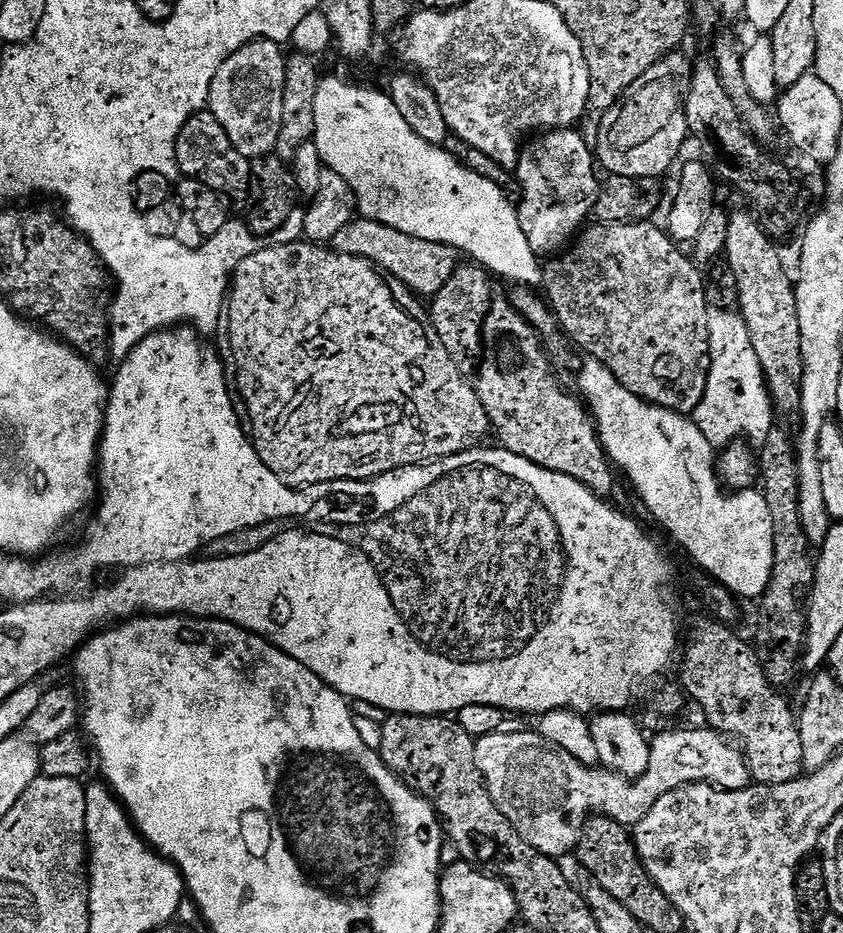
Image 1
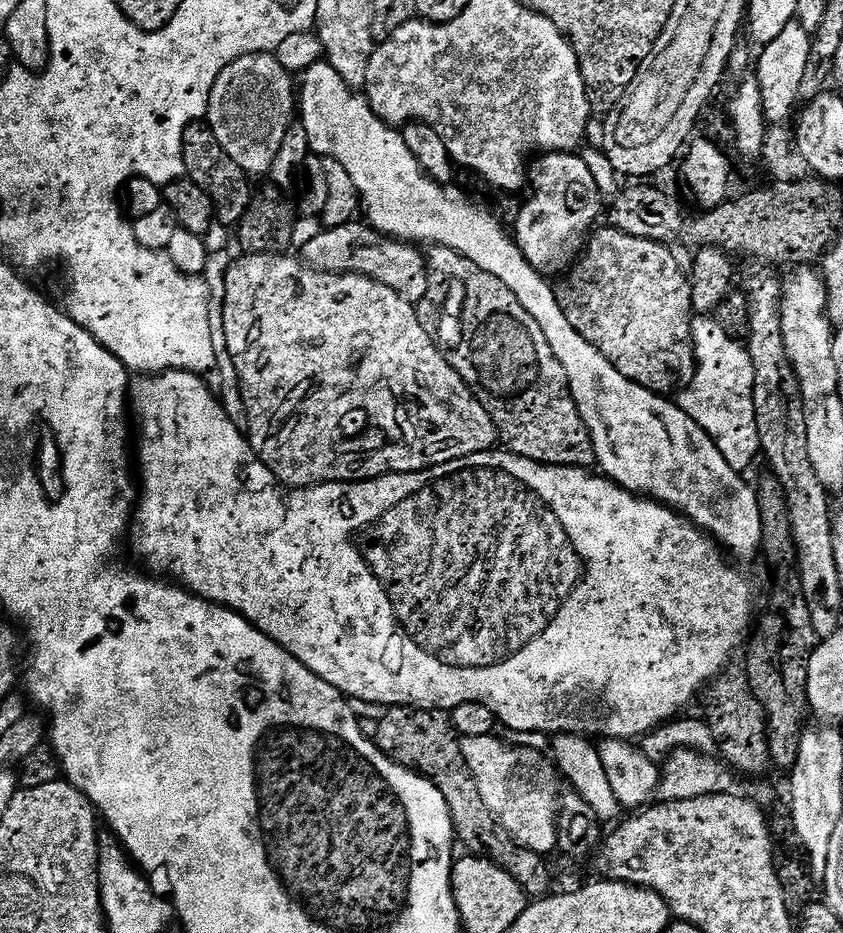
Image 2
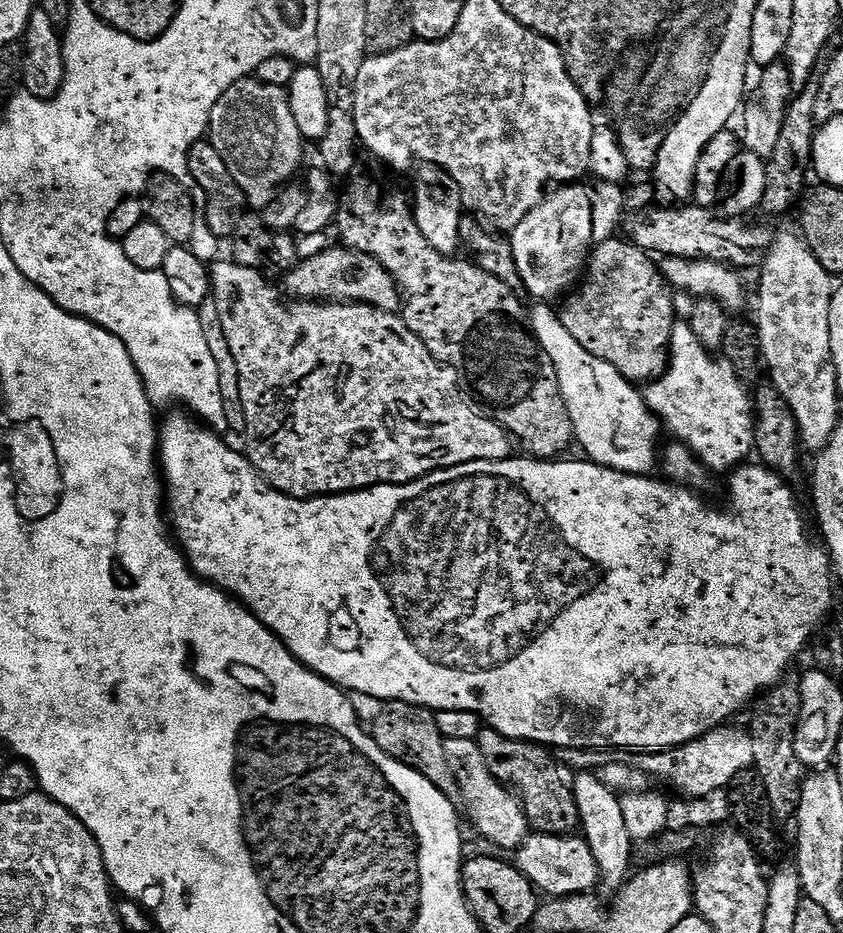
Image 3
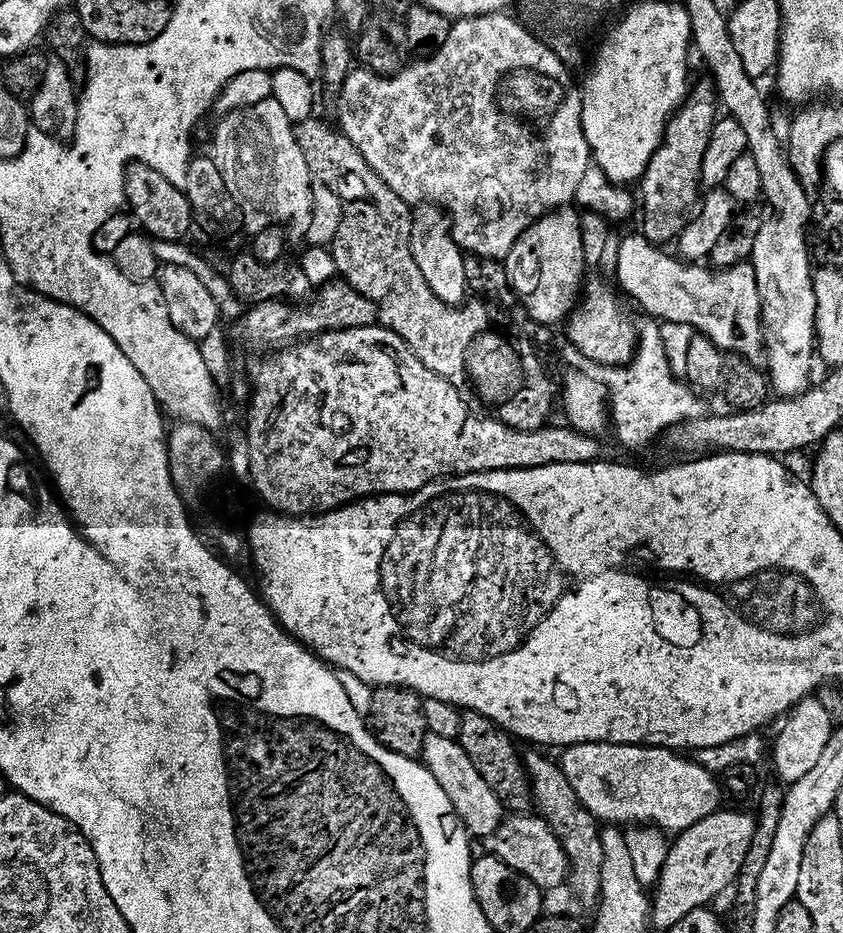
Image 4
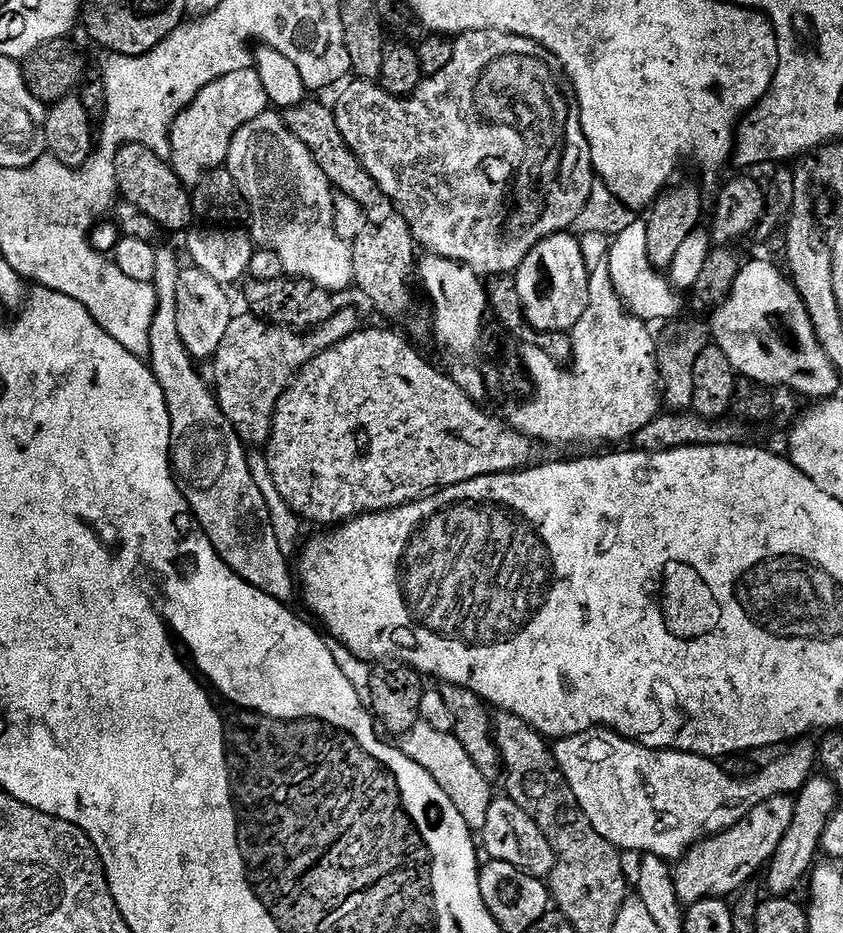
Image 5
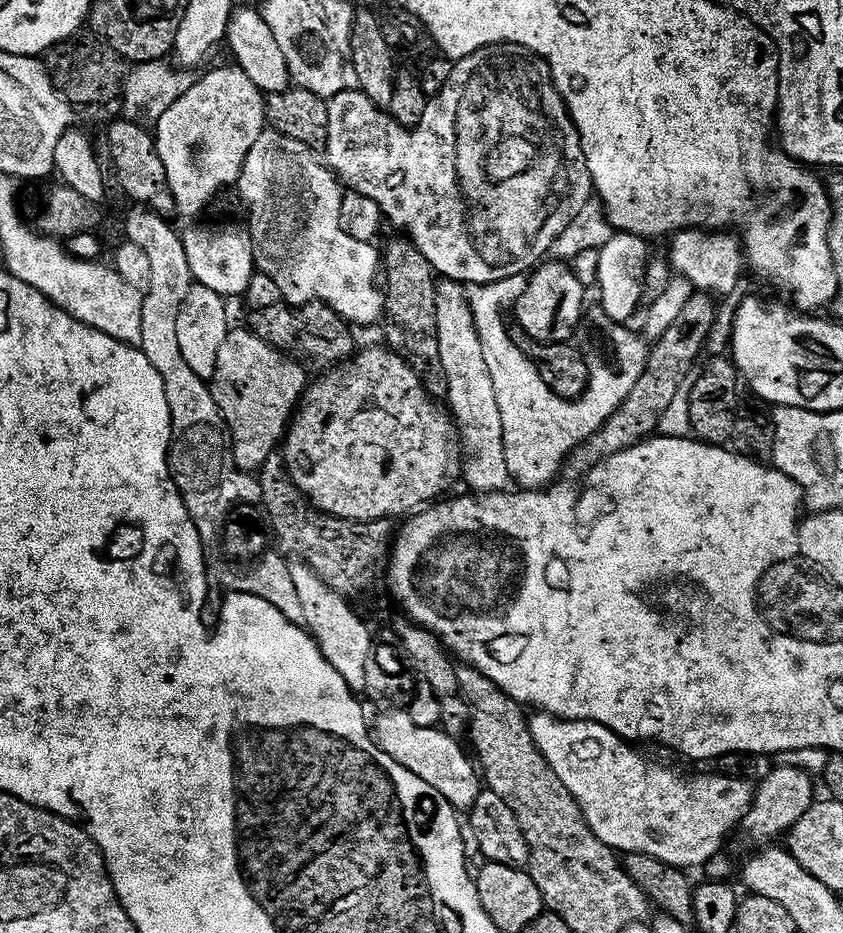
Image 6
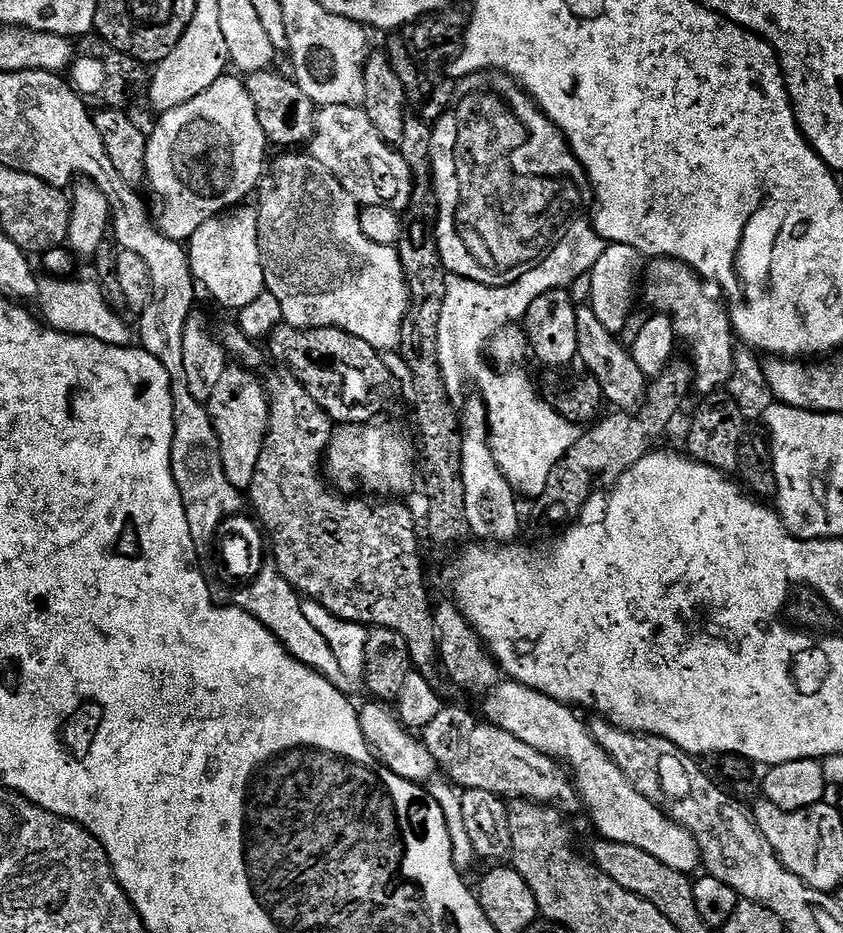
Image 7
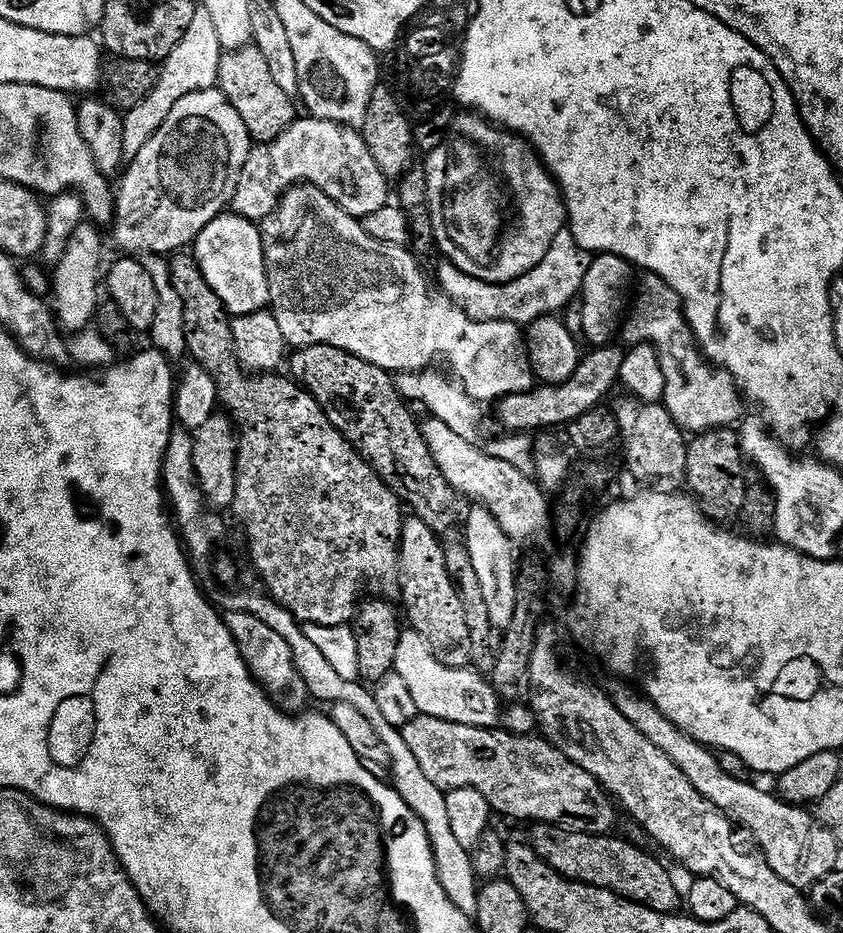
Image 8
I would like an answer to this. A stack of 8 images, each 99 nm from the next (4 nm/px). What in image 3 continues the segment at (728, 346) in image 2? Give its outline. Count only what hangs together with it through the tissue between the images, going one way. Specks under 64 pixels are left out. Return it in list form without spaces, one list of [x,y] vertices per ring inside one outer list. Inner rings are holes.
[[[684,320],[684,322],[677,321],[673,325],[668,366],[665,368],[663,376],[651,381],[651,383],[649,383],[647,387],[643,389],[642,395],[644,401],[648,403],[648,408],[651,410],[653,416],[655,416],[656,419],[660,421],[661,425],[663,425],[667,431],[669,428],[669,430],[672,431],[674,435],[676,435],[673,437],[675,437],[679,443],[683,444],[685,448],[689,448],[690,451],[692,451],[692,455],[695,456],[697,460],[699,460],[707,469],[710,469],[711,471],[713,468],[713,470],[716,472],[725,471],[724,473],[727,473],[729,470],[735,470],[741,467],[741,465],[747,461],[744,459],[746,459],[748,455],[753,455],[756,432],[754,427],[754,404],[750,399],[750,392],[747,392],[747,390],[744,389],[747,388],[745,383],[740,381],[734,368],[730,366],[730,362],[723,358],[717,358],[717,360],[715,360],[715,358],[712,356],[715,355],[713,355],[709,349],[702,347],[698,342],[697,336],[692,330],[691,323],[686,320]]]

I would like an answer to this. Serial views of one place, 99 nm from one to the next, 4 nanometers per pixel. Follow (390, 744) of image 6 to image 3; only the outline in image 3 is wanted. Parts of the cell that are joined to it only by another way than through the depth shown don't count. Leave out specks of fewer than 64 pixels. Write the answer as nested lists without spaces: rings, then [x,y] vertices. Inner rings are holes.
[[[448,739],[444,741],[444,745],[447,761],[450,762],[451,770],[455,774],[459,793],[467,801],[466,808],[475,828],[496,848],[518,849],[530,833],[528,819],[519,799],[490,774],[477,741]]]

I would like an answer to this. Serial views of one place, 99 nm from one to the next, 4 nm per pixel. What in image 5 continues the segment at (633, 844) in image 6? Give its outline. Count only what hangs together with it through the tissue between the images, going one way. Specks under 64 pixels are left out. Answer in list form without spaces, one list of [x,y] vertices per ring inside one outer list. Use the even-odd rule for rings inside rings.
[[[607,730],[583,732],[577,736],[567,736],[565,740],[555,741],[556,761],[578,798],[578,806],[590,818],[590,826],[606,838],[615,848],[628,852],[640,852],[649,856],[660,856],[669,862],[679,861],[694,845],[711,836],[719,836],[727,828],[734,827],[739,820],[746,818],[762,802],[770,798],[799,794],[813,779],[812,772],[818,768],[818,748],[815,743],[796,742],[791,745],[786,758],[765,768],[759,769],[749,780],[735,780],[728,772],[719,768],[715,759],[706,756],[695,756],[693,752],[677,752],[647,748],[618,736]]]

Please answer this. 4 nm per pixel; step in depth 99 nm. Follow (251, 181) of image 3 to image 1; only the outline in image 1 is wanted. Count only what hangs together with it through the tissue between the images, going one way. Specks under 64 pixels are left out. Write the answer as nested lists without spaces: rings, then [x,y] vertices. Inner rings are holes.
[[[251,40],[242,50],[230,54],[222,62],[214,82],[210,86],[207,107],[222,122],[222,130],[230,137],[230,142],[238,150],[238,154],[255,158],[269,155],[278,142],[278,130],[282,130],[282,94],[286,86],[286,52],[274,40]]]

